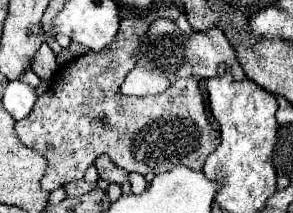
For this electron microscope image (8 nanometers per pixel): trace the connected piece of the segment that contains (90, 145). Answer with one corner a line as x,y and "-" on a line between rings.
122,19
120,31
116,37
116,43
112,43
112,49
100,51
100,53
86,53
70,61
68,65
62,65
58,73
54,75
54,81
46,93
38,97
36,111
16,123
16,135
18,139
30,147
42,153
48,159
48,169
42,179
42,189
52,191
58,187
64,187
72,181
80,181
86,173
86,169
94,163
94,159
102,153
110,155
110,159
128,173
164,173
172,169
174,165
186,165
192,169
202,169
206,157
220,145
220,135
214,131
206,117
204,97
200,89
198,77
178,79
174,81
168,91
160,93
158,97
124,97
120,95
120,77
126,77
130,69
134,69
138,57
140,57
140,43
146,35
150,23
146,19

